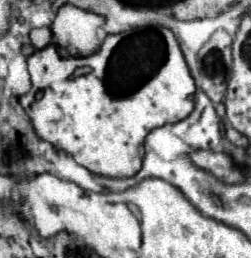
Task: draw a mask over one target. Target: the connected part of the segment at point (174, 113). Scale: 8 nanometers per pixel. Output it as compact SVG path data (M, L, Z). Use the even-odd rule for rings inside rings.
M168 28L108 34L100 50L88 58L60 60L56 46L50 44L36 50L28 64L32 88L20 104L32 118L36 134L102 176L134 176L142 166L146 134L168 122L184 120L194 110L194 78ZM78 68L90 68L90 72L78 76Z

